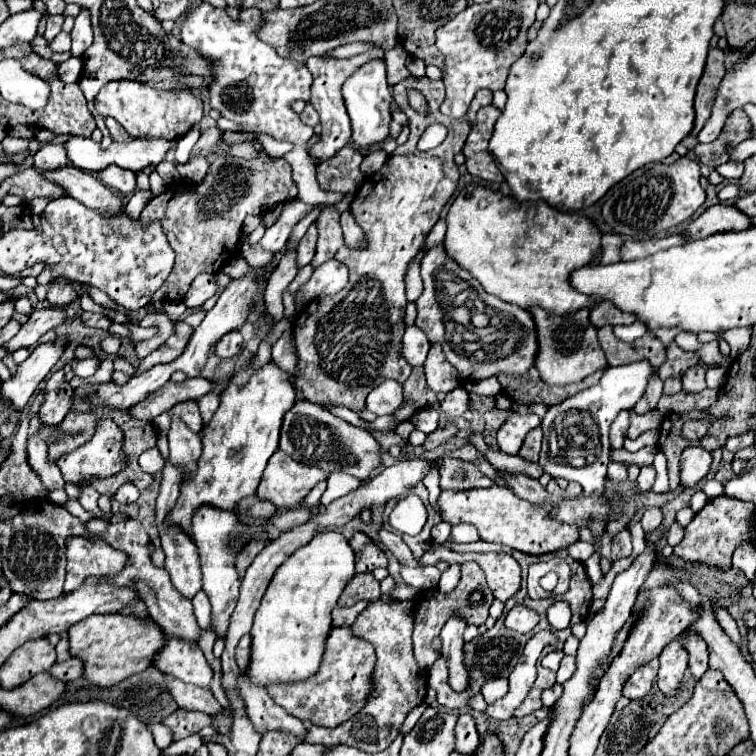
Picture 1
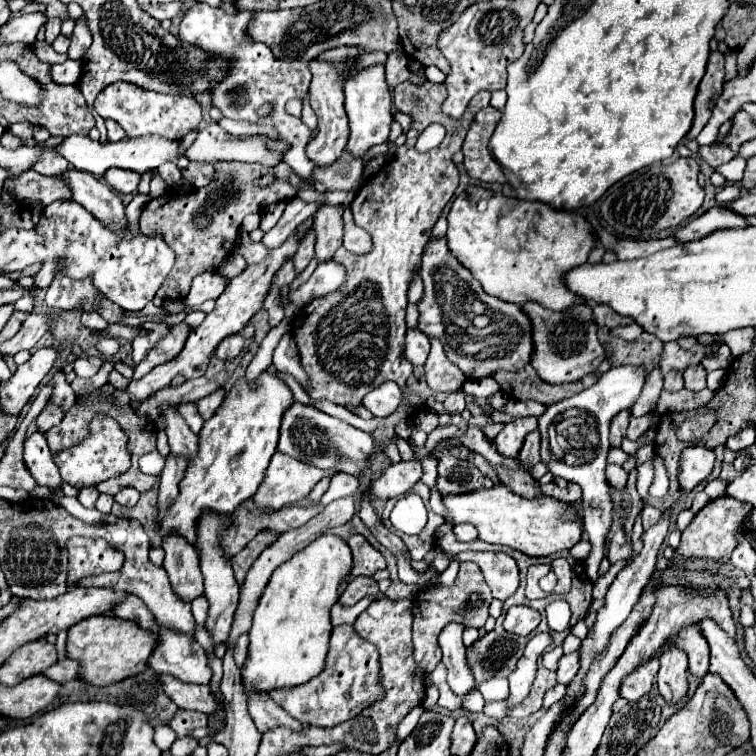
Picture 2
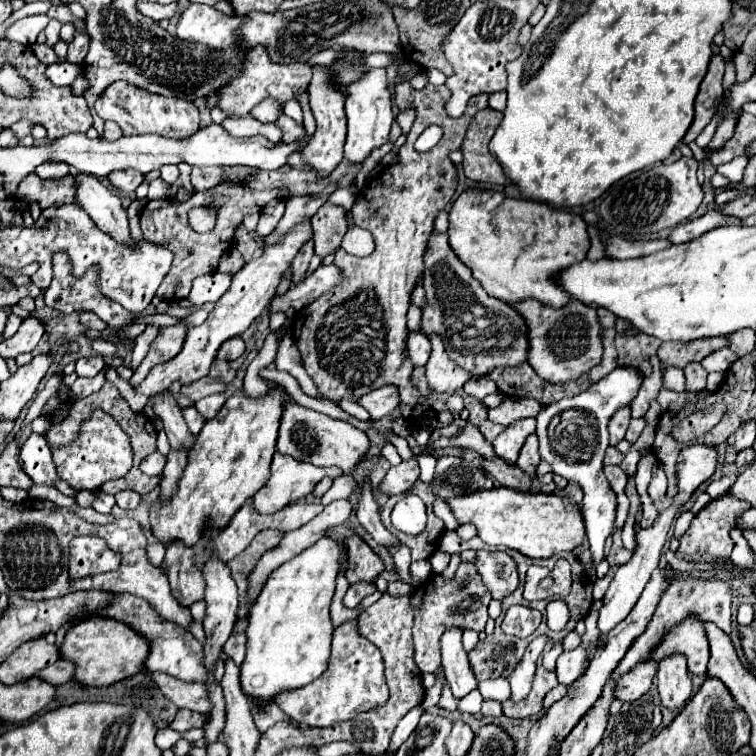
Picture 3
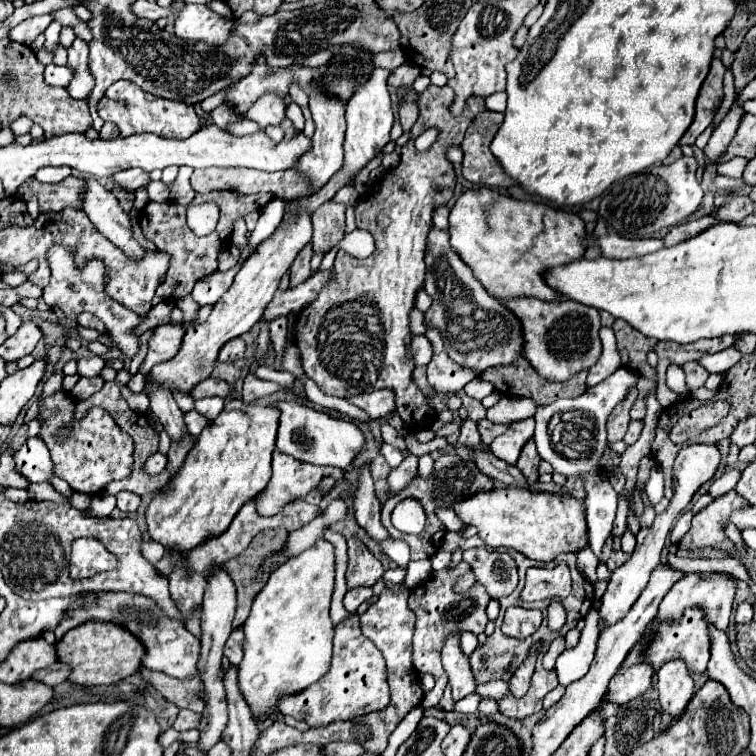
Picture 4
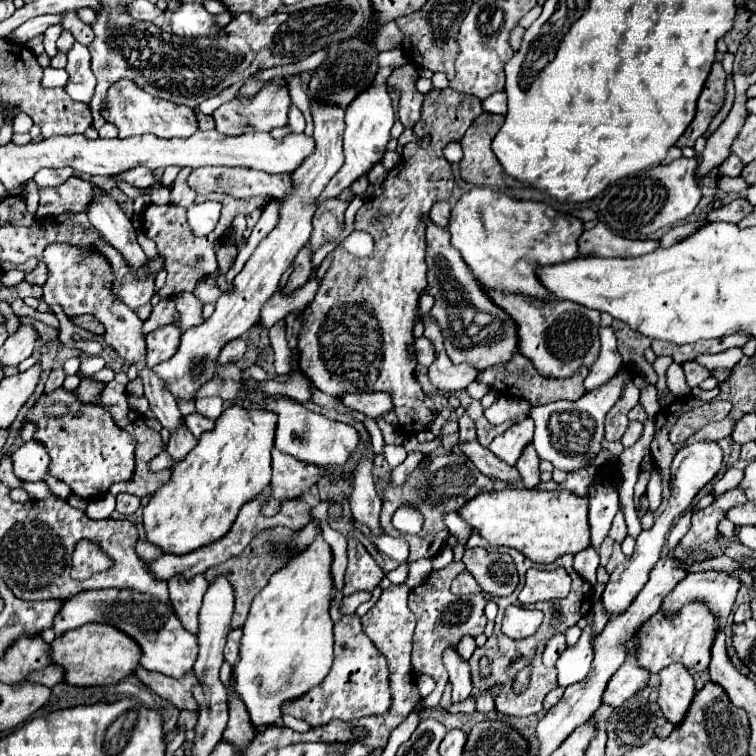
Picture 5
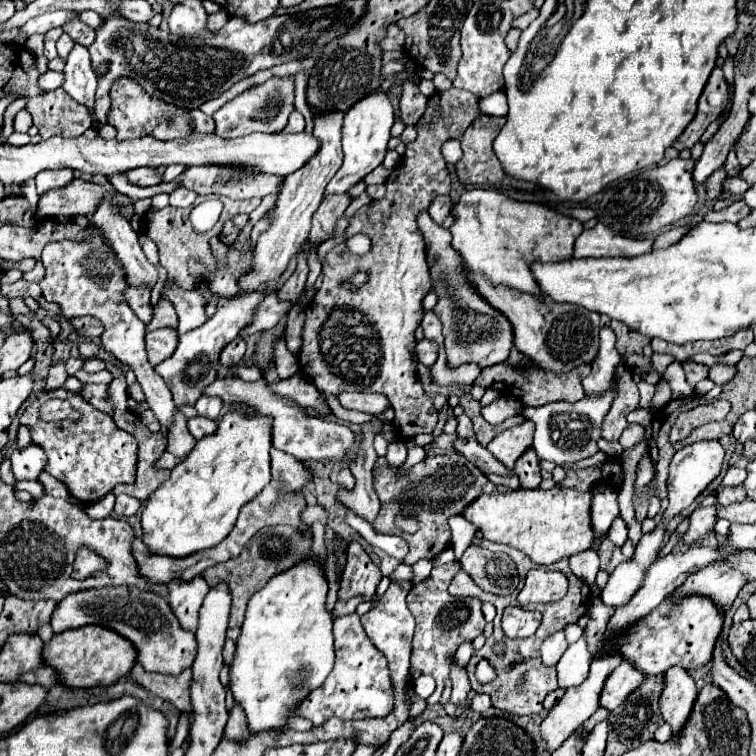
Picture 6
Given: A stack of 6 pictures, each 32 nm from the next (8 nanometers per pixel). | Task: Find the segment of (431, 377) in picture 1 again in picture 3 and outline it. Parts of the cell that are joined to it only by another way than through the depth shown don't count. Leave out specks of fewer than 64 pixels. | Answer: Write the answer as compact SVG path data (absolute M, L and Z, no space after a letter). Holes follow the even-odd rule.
M428 334L432 342L432 356L426 364L426 379L428 386L434 392L456 392L462 390L462 386L472 378L472 374L466 374L458 364L450 362L444 344L438 334Z

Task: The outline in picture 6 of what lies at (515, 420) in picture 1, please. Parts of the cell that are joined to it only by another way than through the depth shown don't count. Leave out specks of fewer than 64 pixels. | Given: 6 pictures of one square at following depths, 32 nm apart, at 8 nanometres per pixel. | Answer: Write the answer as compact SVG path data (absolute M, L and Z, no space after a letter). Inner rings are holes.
M524 420L522 424L504 430L498 434L486 448L492 452L492 456L502 462L506 468L514 468L514 462L532 448L532 436L534 436L534 422Z

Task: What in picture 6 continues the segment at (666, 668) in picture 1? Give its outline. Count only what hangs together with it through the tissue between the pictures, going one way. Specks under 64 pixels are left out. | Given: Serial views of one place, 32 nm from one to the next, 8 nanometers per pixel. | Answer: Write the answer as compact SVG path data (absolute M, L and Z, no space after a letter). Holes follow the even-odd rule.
M674 666L664 674L666 686L662 690L660 698L660 710L666 724L672 728L672 736L678 736L682 726L688 722L692 706L698 696L698 688L692 680L692 676L680 668Z

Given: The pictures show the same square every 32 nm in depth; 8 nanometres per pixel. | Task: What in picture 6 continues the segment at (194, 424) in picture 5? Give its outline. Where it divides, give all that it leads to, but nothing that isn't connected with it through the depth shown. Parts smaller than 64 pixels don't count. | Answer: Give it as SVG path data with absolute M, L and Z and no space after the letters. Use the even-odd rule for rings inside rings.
M196 416L196 418L190 418L188 420L188 428L192 432L192 436L196 440L204 438L206 434L214 434L214 430L218 428L218 422L216 420L210 420L210 418L202 418L202 416Z

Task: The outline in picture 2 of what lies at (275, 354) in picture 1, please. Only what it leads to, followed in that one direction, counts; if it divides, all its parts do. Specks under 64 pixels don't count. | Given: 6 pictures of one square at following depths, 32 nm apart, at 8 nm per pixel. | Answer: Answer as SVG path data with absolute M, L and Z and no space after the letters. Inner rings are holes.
M286 332L282 336L282 340L278 342L278 346L276 346L276 352L274 352L274 368L280 370L280 372L292 374L306 392L310 390L310 380L308 380L306 372L302 370L302 364L300 364L300 358L298 358L298 348L296 348L294 338L292 338L290 332Z

